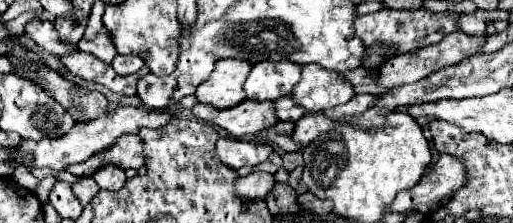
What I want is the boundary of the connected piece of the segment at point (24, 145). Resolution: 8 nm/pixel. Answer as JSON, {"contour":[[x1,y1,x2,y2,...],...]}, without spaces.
{"contour":[[122,107,122,109,116,109,112,113,104,113,102,117,92,119,88,123,76,123,66,135,62,135,58,139,22,141,16,147,16,151,20,155,34,155,32,161,26,165,28,171,42,169,42,167,48,167,54,171,64,171,66,167,70,167,74,163,82,163,82,161,90,159,92,155,110,149,114,145,114,141,126,133,138,133,138,129,142,129,142,127,162,127,170,119,172,119,172,115,162,113,162,111,150,111,146,107]]}

